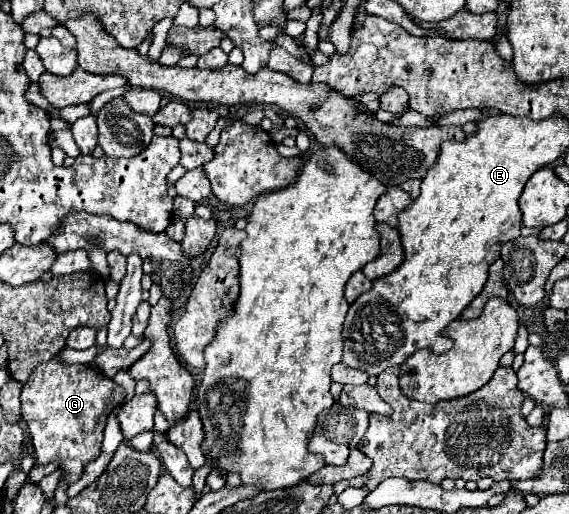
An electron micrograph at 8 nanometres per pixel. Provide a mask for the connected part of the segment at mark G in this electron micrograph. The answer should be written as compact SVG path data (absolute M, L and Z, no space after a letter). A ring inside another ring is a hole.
M55 358L39 366L21 390L21 418L29 426L35 466L57 462L61 482L77 482L85 466L99 456L105 420L111 408L123 398L125 392L121 386L117 386L111 378L93 372L93 368L85 364L65 366Z

